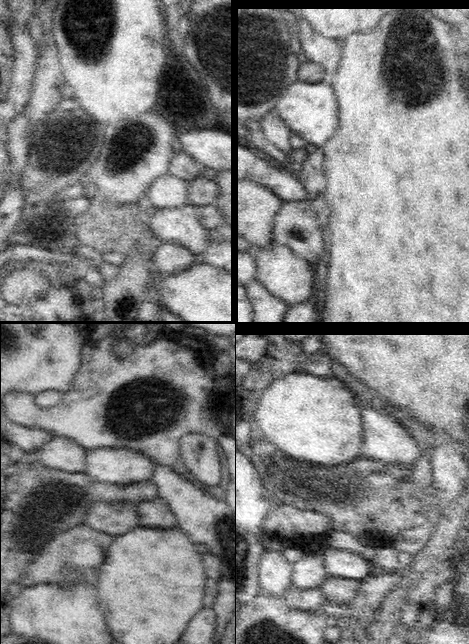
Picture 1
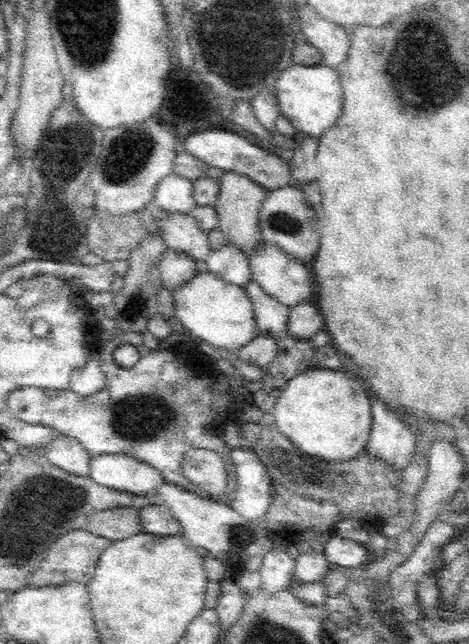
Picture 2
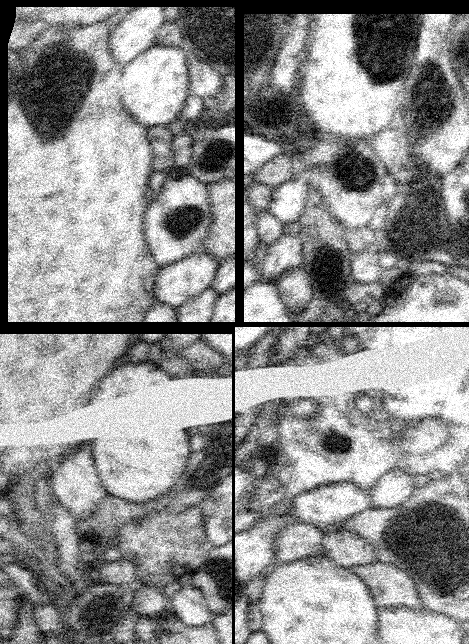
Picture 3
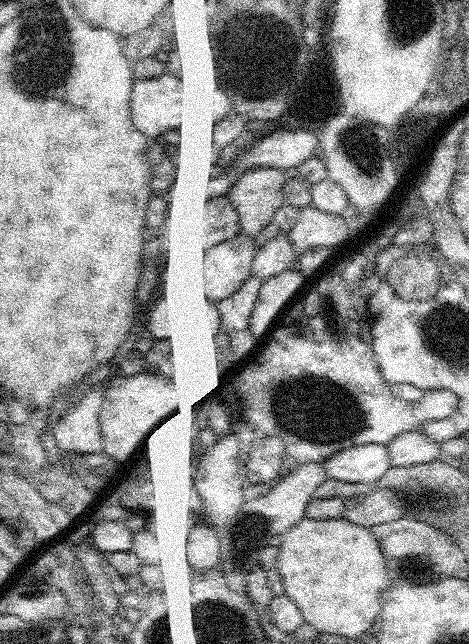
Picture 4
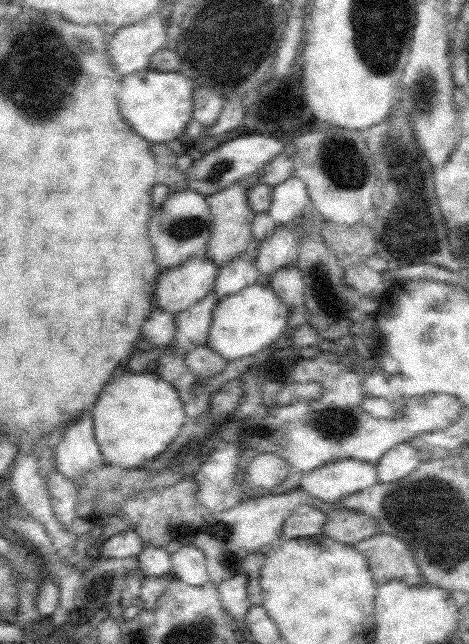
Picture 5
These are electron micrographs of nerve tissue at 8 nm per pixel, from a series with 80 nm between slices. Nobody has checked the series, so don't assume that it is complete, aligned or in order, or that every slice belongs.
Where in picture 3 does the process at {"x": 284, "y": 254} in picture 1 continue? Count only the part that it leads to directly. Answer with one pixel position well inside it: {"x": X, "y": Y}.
{"x": 176, "y": 284}

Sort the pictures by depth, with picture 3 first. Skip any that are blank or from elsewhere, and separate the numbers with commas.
3, 5, 2, 1, 4

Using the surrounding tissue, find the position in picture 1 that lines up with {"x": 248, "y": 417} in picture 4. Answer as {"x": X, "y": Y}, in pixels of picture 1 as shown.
{"x": 214, "y": 417}

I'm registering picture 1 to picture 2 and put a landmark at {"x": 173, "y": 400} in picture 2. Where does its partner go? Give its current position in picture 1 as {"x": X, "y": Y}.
{"x": 170, "y": 386}

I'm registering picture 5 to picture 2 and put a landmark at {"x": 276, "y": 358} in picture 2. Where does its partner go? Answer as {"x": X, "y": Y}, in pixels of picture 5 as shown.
{"x": 188, "y": 362}

